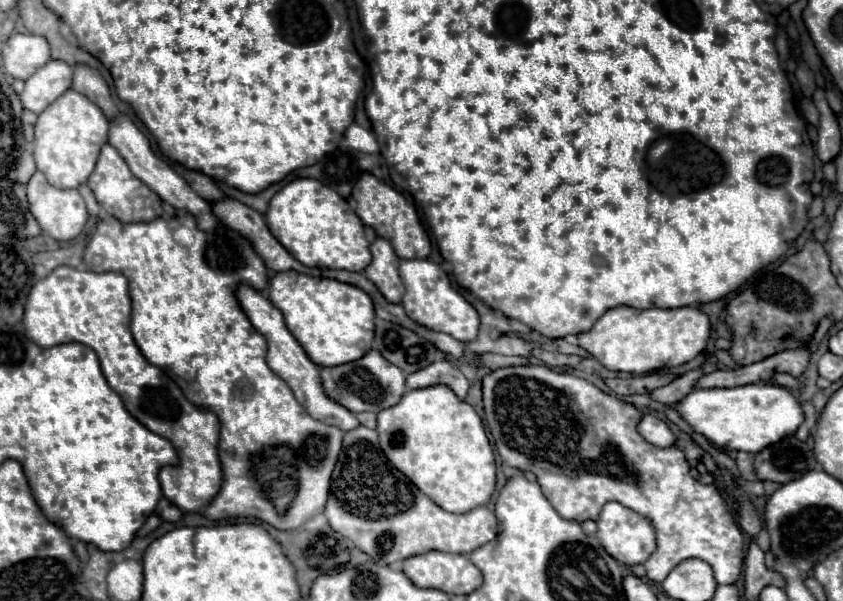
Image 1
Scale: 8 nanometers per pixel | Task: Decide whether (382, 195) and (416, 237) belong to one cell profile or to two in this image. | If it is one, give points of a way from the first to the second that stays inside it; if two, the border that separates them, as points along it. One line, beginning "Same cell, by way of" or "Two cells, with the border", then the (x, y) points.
Same cell, by way of (407, 208)

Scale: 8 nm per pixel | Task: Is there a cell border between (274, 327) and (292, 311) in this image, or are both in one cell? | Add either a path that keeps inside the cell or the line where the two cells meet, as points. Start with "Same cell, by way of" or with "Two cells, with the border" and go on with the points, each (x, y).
Two cells, with the border (266, 292), (268, 300), (282, 313), (286, 326), (292, 333), (292, 336), (300, 343), (308, 358), (320, 367)

